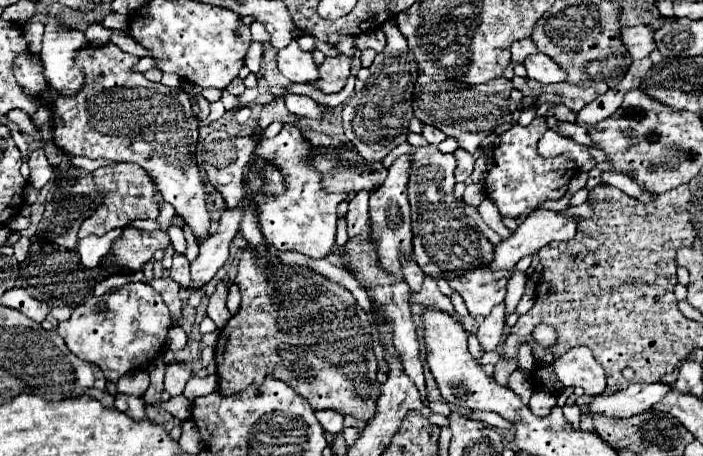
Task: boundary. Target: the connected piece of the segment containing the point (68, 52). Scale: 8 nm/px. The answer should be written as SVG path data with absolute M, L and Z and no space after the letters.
M47 13L43 21L43 49L41 61L45 65L45 77L51 87L59 89L63 95L73 95L83 85L83 73L75 67L73 57L79 47L89 41L83 31L69 27L61 17Z

